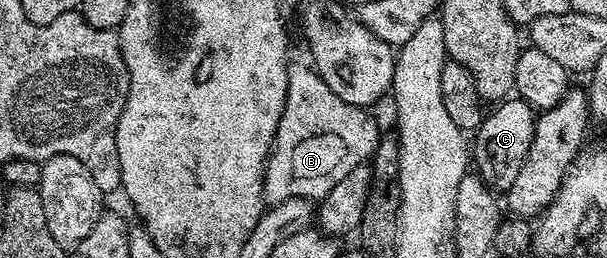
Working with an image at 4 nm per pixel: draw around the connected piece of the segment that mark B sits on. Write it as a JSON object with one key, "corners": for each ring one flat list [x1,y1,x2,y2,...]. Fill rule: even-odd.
{"corners":[[291,64,288,68,288,95,264,175,264,198,270,205,284,203,284,199,289,197,325,197,332,187,336,187,336,183,340,183,340,179,347,177,358,165,371,160,380,138,377,123,366,114,369,112,363,106,344,103,344,99,340,99,340,95,336,95,336,91,324,83,317,69,306,65]]}

